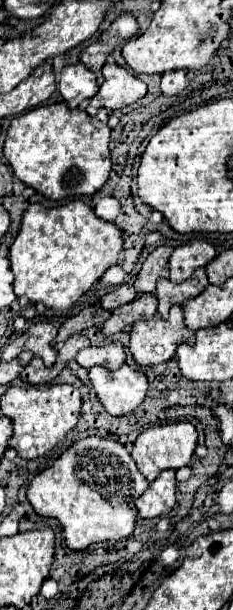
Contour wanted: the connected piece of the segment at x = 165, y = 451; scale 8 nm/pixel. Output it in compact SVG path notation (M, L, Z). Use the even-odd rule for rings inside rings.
M176 421L176 423L168 423L168 425L150 427L150 429L142 431L138 435L138 439L134 441L132 459L136 461L140 473L148 481L154 481L164 469L180 469L180 467L188 465L194 455L194 449L196 449L196 441L198 441L196 427L188 421Z

